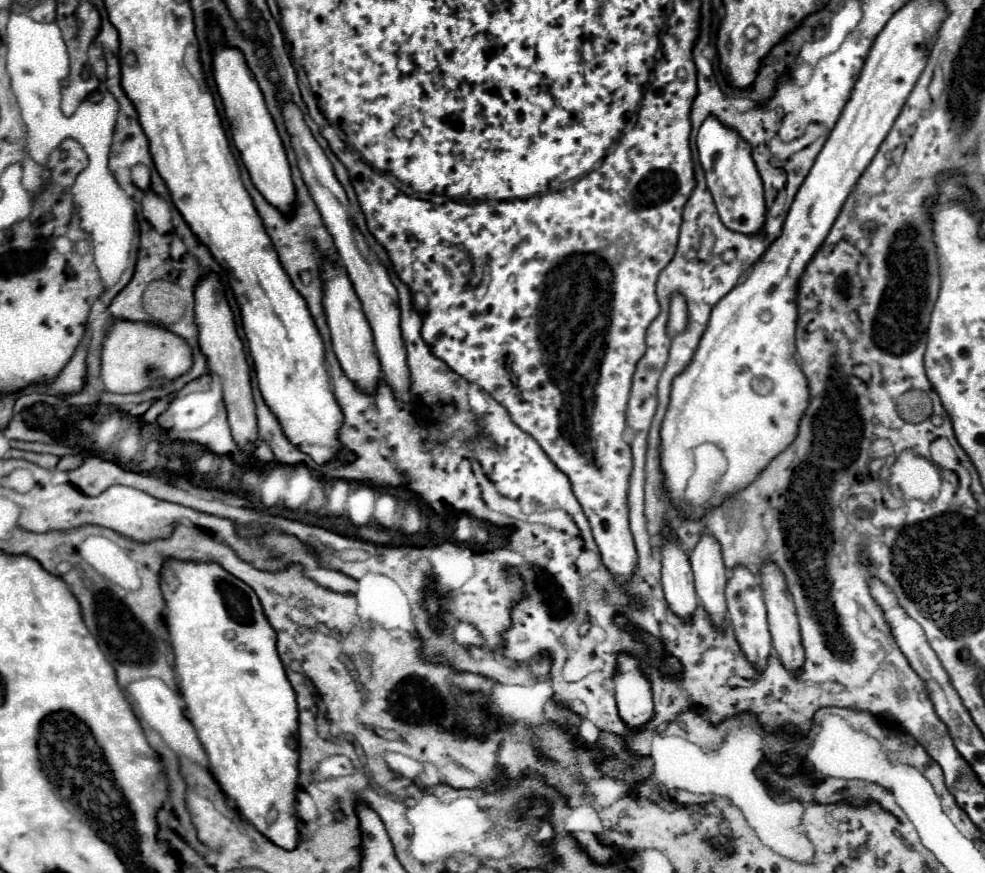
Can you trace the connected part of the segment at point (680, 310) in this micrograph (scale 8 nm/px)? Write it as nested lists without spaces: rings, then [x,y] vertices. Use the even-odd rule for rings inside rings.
[[[672,294],[670,296],[670,318],[666,324],[666,330],[670,336],[682,334],[688,324],[688,310],[686,310],[686,300],[682,294]]]

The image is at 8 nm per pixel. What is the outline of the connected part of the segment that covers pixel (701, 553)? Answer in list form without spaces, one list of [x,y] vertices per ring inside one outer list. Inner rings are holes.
[[[702,534],[694,550],[690,552],[690,564],[700,604],[710,614],[712,622],[720,626],[728,618],[724,600],[728,568],[724,566],[722,550],[716,538],[712,538],[710,534]]]

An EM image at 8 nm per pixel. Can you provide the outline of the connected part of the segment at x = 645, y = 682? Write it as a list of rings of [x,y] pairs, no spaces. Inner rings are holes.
[[[620,652],[616,658],[614,690],[620,718],[630,728],[640,728],[654,714],[652,688],[648,676],[640,670],[640,660],[628,652]]]

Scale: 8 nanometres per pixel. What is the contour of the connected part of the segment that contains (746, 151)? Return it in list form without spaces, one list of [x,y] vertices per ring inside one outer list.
[[[708,116],[698,130],[696,146],[706,176],[706,186],[716,202],[724,226],[744,234],[758,232],[764,226],[766,206],[764,206],[762,180],[752,160],[750,144],[734,128],[724,126],[716,116]]]

